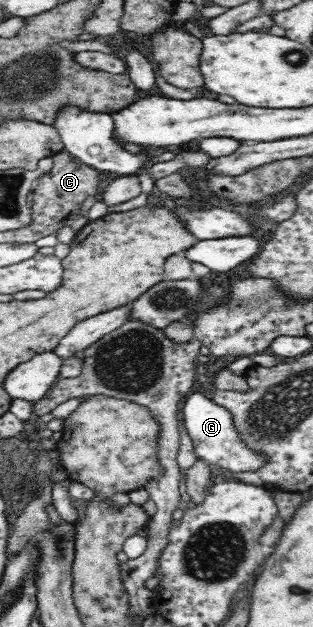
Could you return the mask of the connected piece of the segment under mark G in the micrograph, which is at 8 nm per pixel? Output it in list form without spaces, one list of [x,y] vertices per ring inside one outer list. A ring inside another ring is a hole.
[[[203,394],[188,396],[183,404],[183,418],[187,434],[193,443],[193,450],[199,459],[236,472],[258,471],[266,463],[264,452],[249,450],[239,438],[233,424],[233,415],[226,408],[215,404]]]

